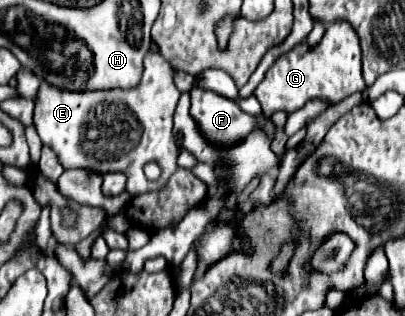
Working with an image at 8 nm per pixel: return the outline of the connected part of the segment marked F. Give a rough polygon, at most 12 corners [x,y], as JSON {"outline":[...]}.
{"outline":[[191,90],[191,114],[213,146],[237,146],[271,118],[245,114],[225,96]]}

